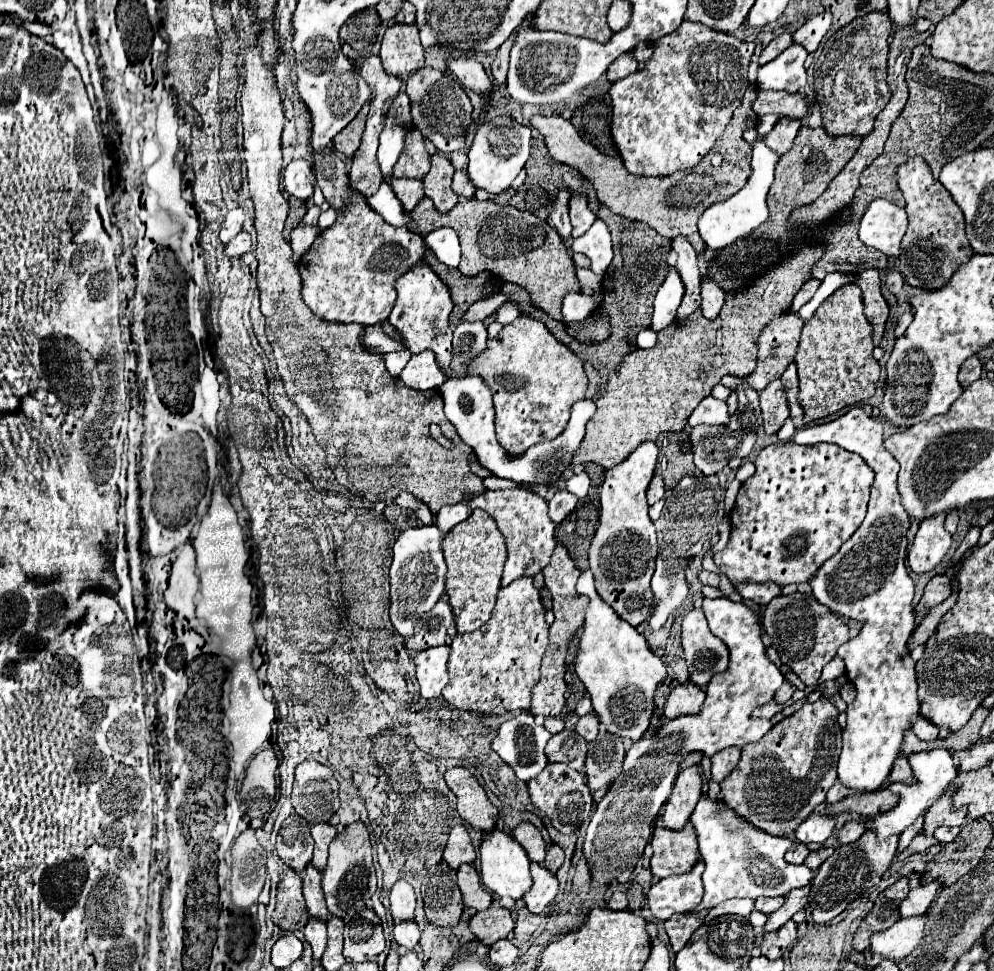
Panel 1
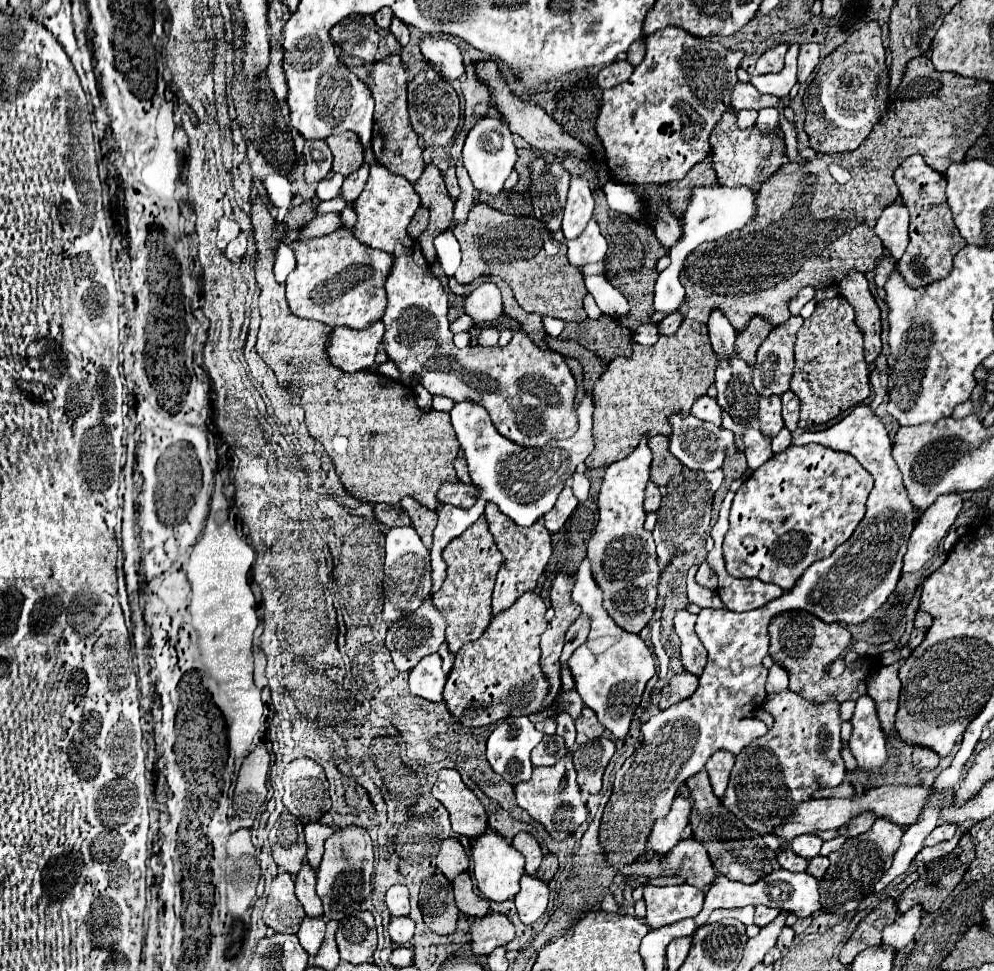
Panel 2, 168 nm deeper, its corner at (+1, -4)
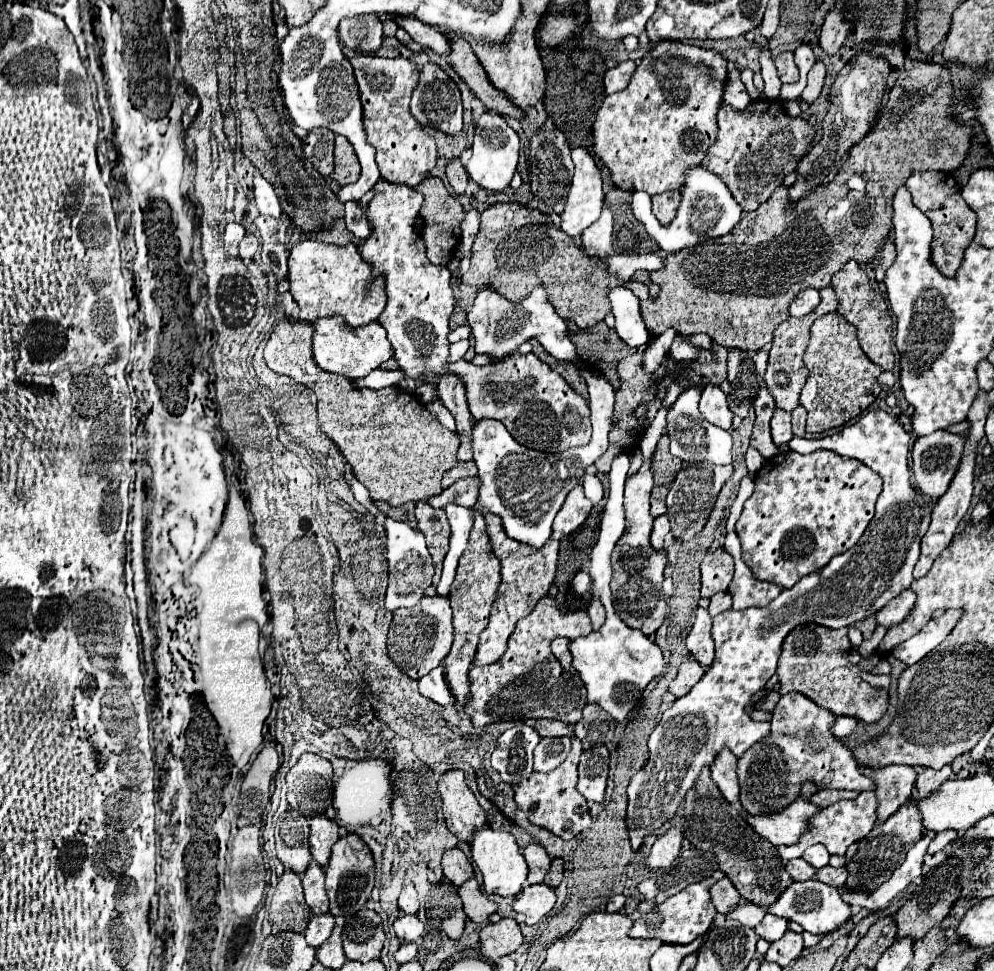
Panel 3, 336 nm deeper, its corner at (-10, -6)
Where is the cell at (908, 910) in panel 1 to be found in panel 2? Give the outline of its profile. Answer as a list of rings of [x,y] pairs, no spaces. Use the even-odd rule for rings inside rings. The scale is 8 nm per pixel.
[[[913,907],[907,913],[899,915],[891,925],[887,925],[883,929],[881,935],[881,945],[885,949],[893,949],[895,953],[901,951],[917,933],[919,929],[919,921],[921,921],[921,907]]]

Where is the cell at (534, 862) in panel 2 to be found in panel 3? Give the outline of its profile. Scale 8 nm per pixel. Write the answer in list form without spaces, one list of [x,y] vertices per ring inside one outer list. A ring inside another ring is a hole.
[[[532,843],[524,849],[524,857],[528,863],[528,883],[544,883],[544,877],[550,869],[550,857],[546,853],[546,849],[540,843]]]

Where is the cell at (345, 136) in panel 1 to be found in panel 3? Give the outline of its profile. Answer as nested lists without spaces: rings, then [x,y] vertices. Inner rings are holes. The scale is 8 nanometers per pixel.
[[[338,135],[336,137],[336,149],[334,149],[334,173],[330,175],[334,181],[338,181],[338,185],[346,185],[346,183],[354,183],[360,177],[360,163],[358,157],[354,153],[354,147],[350,145],[350,141],[346,141],[346,137]]]

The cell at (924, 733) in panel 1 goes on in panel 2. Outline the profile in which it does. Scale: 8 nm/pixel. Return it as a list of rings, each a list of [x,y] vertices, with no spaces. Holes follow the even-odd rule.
[[[915,747],[913,749],[913,769],[915,771],[933,771],[939,765],[939,755],[935,755],[931,749]]]

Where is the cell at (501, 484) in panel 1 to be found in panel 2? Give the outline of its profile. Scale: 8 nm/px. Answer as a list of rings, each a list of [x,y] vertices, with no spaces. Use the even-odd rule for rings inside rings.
[[[461,481],[457,483],[443,483],[441,491],[437,493],[437,499],[441,505],[453,503],[459,507],[471,507],[477,501],[477,489],[473,485],[465,485]]]

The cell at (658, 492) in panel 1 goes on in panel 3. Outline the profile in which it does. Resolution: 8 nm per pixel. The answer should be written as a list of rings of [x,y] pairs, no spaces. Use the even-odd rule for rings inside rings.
[[[668,487],[652,489],[652,517],[660,517],[666,513],[666,495],[668,495]]]

